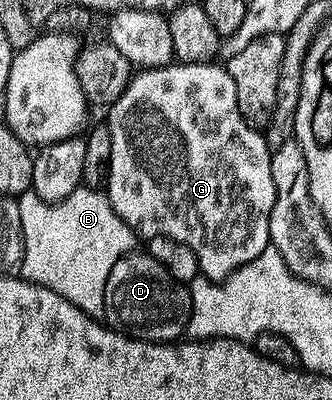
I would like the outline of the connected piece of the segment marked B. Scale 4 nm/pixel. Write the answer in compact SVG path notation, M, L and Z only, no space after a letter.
M86 185L79 186L59 203L46 203L36 191L32 190L18 196L17 202L23 230L22 278L39 287L53 289L53 293L65 297L65 301L77 305L77 309L81 309L86 315L102 316L105 285L109 281L109 273L113 273L113 265L117 265L117 261L121 261L123 255L132 254L136 250L137 232L115 212L102 190Z

